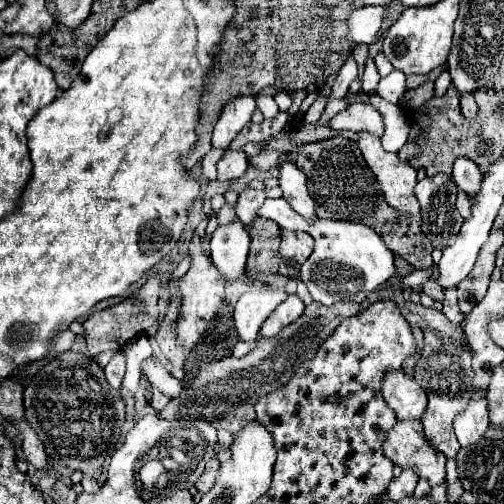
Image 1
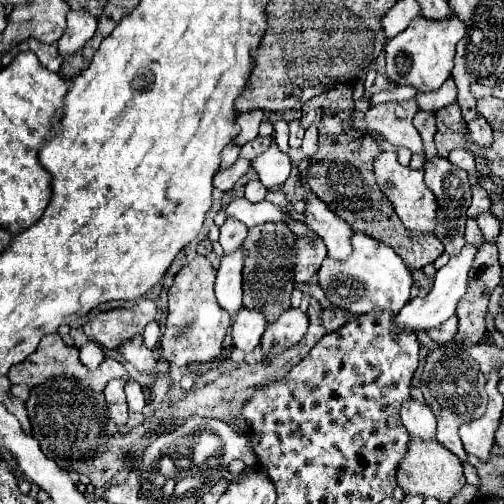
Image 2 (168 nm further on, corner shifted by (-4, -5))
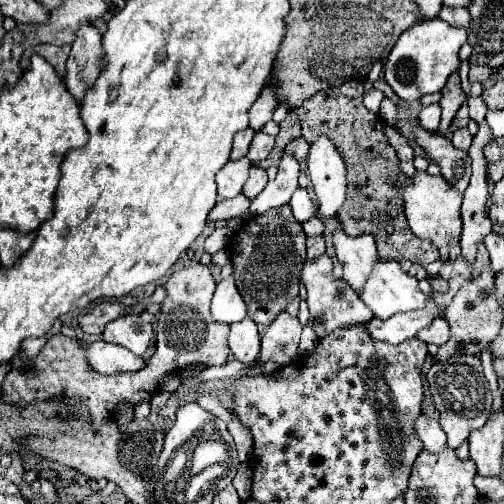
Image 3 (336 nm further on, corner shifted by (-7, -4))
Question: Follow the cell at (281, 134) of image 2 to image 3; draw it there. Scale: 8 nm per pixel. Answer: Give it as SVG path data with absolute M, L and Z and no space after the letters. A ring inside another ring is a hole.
M284 153L278 165L276 179L270 181L268 187L252 201L252 215L266 213L268 209L286 205L292 193L298 189L298 173L300 173L300 167L294 155Z

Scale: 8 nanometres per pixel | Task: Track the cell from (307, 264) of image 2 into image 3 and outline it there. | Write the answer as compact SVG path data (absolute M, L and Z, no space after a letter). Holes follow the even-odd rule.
M326 253L314 261L304 263L302 285L308 291L306 301L310 307L310 325L318 337L326 337L334 329L340 329L340 327L350 327L356 323L368 323L374 317L372 311L368 311L368 307L356 297L352 287L348 287L344 281L332 277L332 259Z

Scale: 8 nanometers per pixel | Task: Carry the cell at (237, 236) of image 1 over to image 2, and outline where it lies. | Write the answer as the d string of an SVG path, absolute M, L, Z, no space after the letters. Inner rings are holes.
M237 250L229 256L221 258L221 266L217 270L215 280L215 296L223 310L231 316L241 310L241 270L243 270L243 250Z

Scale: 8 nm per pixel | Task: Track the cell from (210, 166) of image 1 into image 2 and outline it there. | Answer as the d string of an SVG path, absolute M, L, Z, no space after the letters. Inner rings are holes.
M229 144L229 148L223 150L223 160L221 160L221 168L229 168L235 160L239 158L239 146Z

